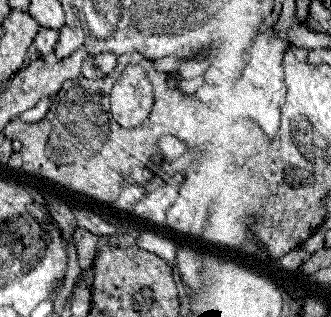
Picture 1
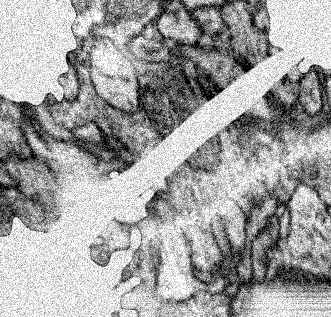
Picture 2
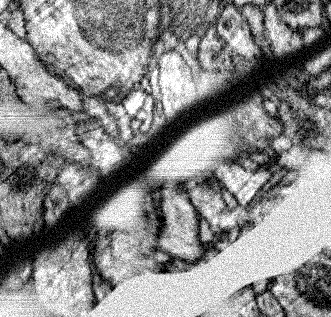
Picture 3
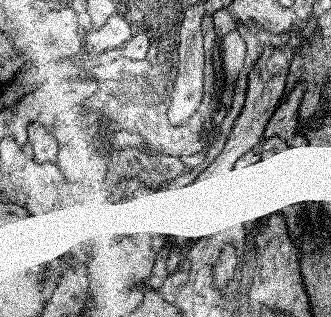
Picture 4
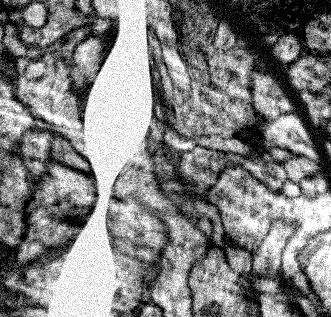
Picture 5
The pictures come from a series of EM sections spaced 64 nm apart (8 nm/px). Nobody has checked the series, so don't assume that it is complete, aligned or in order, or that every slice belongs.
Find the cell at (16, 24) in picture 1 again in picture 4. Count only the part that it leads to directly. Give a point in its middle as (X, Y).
(55, 39)

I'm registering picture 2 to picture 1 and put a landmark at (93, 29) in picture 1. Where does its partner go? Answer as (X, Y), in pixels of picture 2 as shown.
(146, 15)

